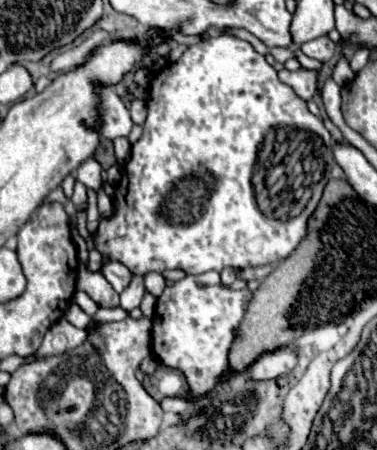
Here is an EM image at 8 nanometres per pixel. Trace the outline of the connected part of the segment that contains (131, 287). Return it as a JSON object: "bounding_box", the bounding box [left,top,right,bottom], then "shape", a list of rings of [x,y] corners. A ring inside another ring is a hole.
{"bounding_box":[120,275,144,311],"shape":[[[132,275],[128,287],[120,293],[120,307],[124,311],[132,311],[134,307],[140,305],[142,297],[144,297],[144,277]]]}

